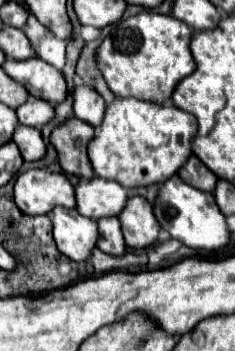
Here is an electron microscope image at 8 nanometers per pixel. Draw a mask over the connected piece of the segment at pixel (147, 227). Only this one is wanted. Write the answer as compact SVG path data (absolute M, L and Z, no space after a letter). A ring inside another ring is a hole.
M134 196L126 202L124 212L120 214L122 232L130 248L150 248L158 242L160 224L152 212L152 206L146 198Z

